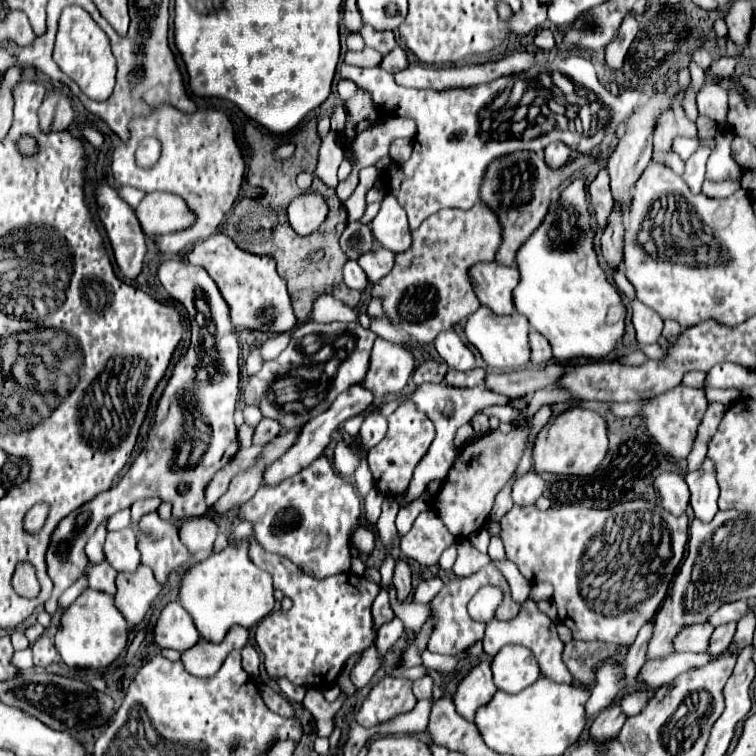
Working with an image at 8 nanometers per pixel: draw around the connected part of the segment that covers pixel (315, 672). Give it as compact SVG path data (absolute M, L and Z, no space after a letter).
M253 536L249 558L255 566L271 574L274 589L293 600L289 612L271 612L255 630L255 642L263 652L267 678L287 678L297 686L315 684L319 690L335 684L347 658L375 643L377 635L371 622L371 604L381 588L365 576L355 576L351 572L323 580L311 578L287 558L263 552Z

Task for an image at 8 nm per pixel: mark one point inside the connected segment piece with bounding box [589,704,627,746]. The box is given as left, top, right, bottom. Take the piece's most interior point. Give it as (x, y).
(608, 723)

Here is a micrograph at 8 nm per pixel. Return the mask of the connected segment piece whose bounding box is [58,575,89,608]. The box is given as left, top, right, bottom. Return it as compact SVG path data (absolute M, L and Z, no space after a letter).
M84 575L75 584L71 585L58 600L60 608L66 608L71 605L77 597L89 588L87 577Z

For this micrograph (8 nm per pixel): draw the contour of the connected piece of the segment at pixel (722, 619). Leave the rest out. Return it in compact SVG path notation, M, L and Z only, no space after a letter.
M743 600L725 604L725 606L721 606L717 612L709 617L709 623L713 627L717 627L725 624L725 622L729 622L729 620L739 620L743 616L745 608L747 608L747 604Z

